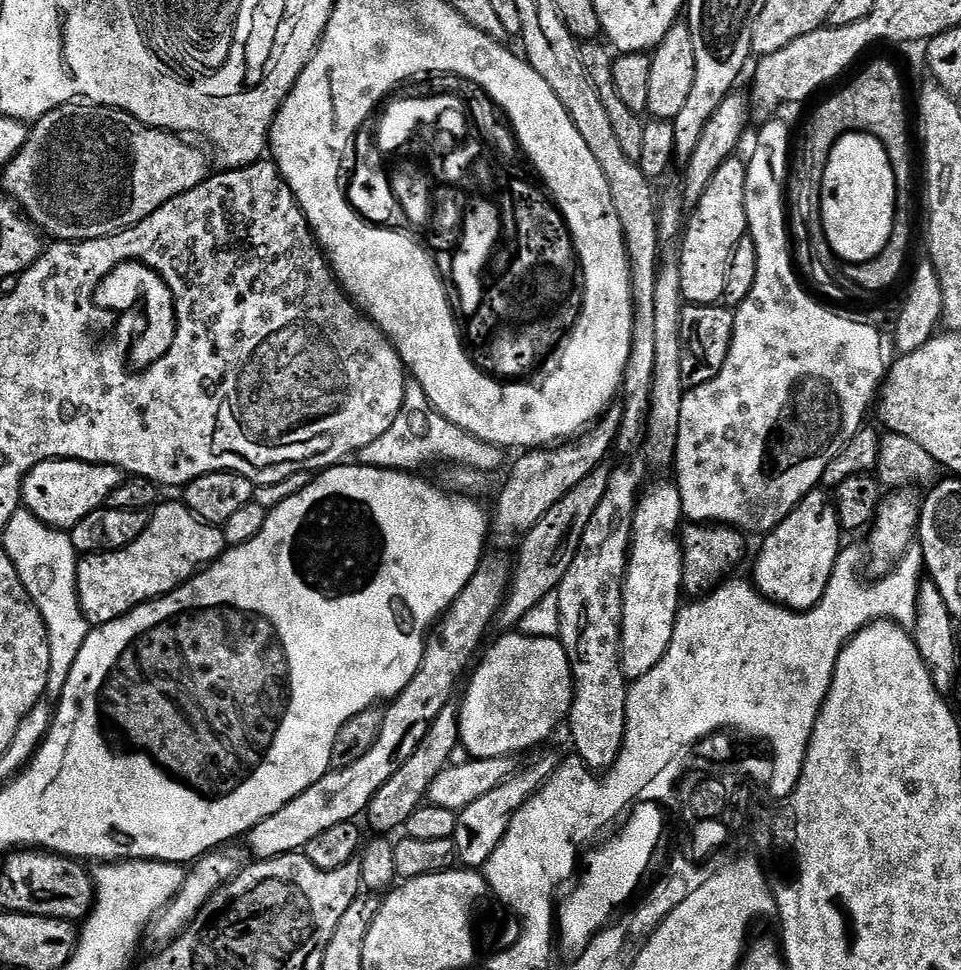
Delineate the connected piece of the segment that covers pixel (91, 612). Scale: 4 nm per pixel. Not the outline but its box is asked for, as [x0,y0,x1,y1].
[76,502,226,625]

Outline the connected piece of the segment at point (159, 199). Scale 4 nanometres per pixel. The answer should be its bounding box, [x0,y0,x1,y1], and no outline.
[2,102,208,241]

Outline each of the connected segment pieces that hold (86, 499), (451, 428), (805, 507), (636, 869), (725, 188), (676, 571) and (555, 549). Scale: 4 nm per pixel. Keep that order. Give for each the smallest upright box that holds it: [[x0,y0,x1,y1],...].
[[22,460,126,530],[354,382,505,474],[754,490,842,610],[558,802,660,950],[680,158,747,304],[620,483,685,682],[498,466,609,629]]

